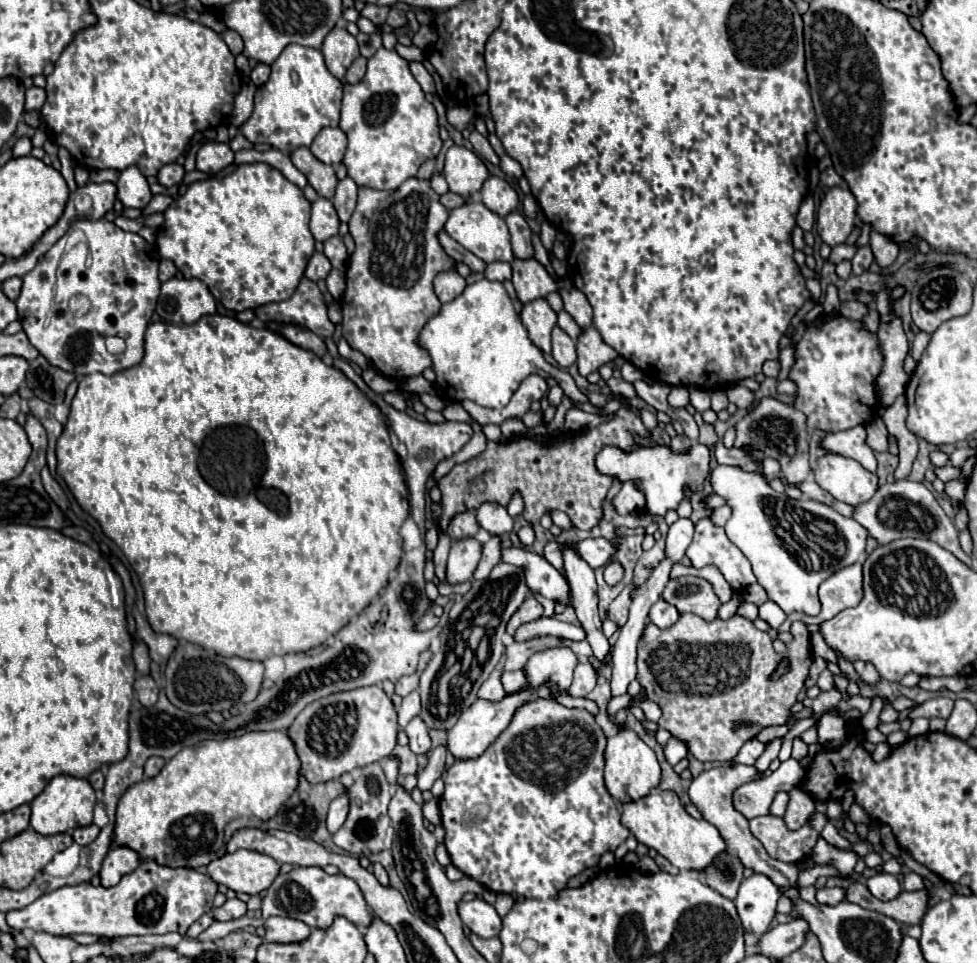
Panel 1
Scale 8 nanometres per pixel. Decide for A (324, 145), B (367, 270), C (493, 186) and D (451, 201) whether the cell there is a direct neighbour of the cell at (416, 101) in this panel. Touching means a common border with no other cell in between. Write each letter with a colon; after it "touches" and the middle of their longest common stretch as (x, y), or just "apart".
A: touches (347, 141)
B: touches (386, 189)
C: apart
D: apart

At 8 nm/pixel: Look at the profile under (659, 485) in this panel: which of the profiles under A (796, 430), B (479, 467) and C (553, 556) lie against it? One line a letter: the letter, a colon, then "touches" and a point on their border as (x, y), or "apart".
A: apart
B: touches (598, 452)
C: apart

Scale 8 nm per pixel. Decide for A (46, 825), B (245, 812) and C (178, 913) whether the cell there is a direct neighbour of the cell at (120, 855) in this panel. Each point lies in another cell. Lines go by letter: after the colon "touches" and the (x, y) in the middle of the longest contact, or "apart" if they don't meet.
A: apart
B: touches (130, 849)
C: touches (120, 878)

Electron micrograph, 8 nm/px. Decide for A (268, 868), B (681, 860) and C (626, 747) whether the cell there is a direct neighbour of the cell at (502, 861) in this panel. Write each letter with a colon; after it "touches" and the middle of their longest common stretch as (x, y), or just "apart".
A: apart
B: touches (622, 822)
C: touches (603, 776)

